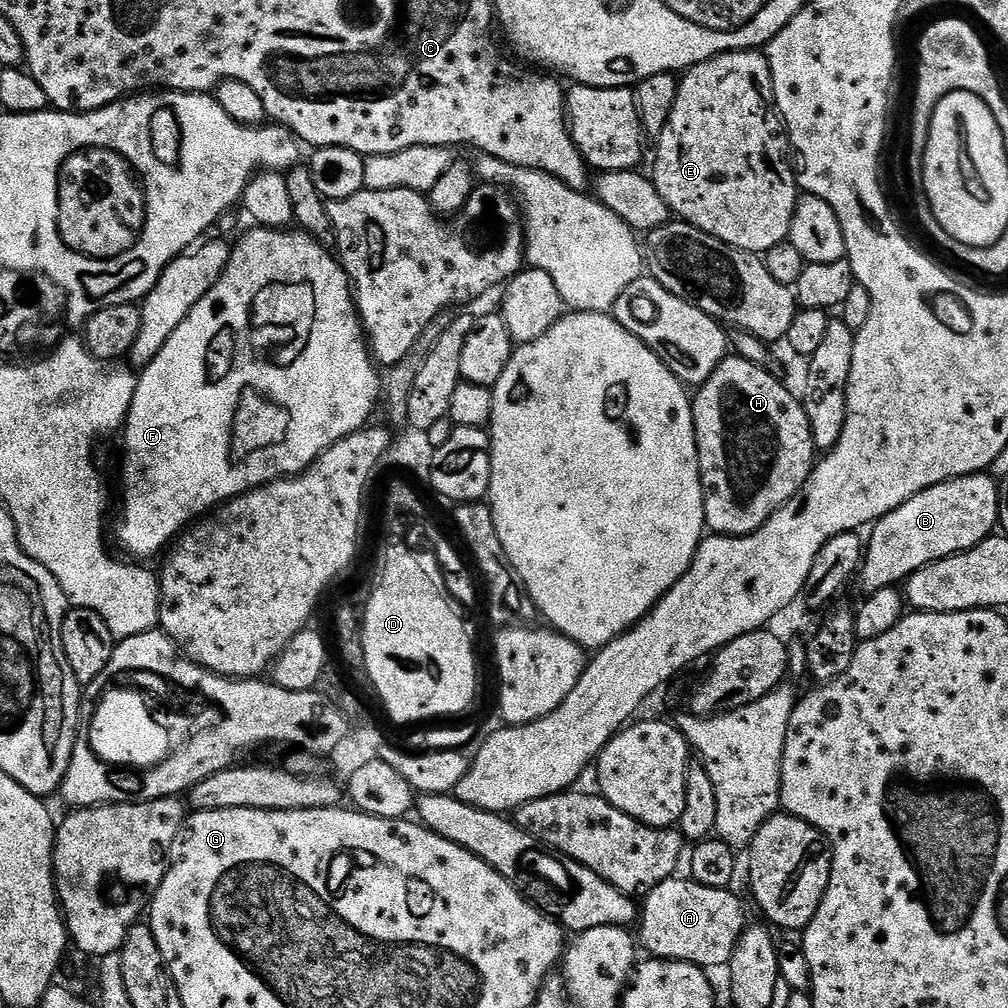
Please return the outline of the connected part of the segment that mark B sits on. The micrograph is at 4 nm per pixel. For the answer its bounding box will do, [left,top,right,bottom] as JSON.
[858,474,1000,595]

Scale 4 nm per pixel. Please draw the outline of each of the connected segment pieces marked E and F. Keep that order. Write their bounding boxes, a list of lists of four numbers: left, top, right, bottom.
[[650,51,798,254],[116,226,382,556]]

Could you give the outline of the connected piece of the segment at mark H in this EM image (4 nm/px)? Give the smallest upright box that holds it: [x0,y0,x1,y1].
[692,354,818,536]

